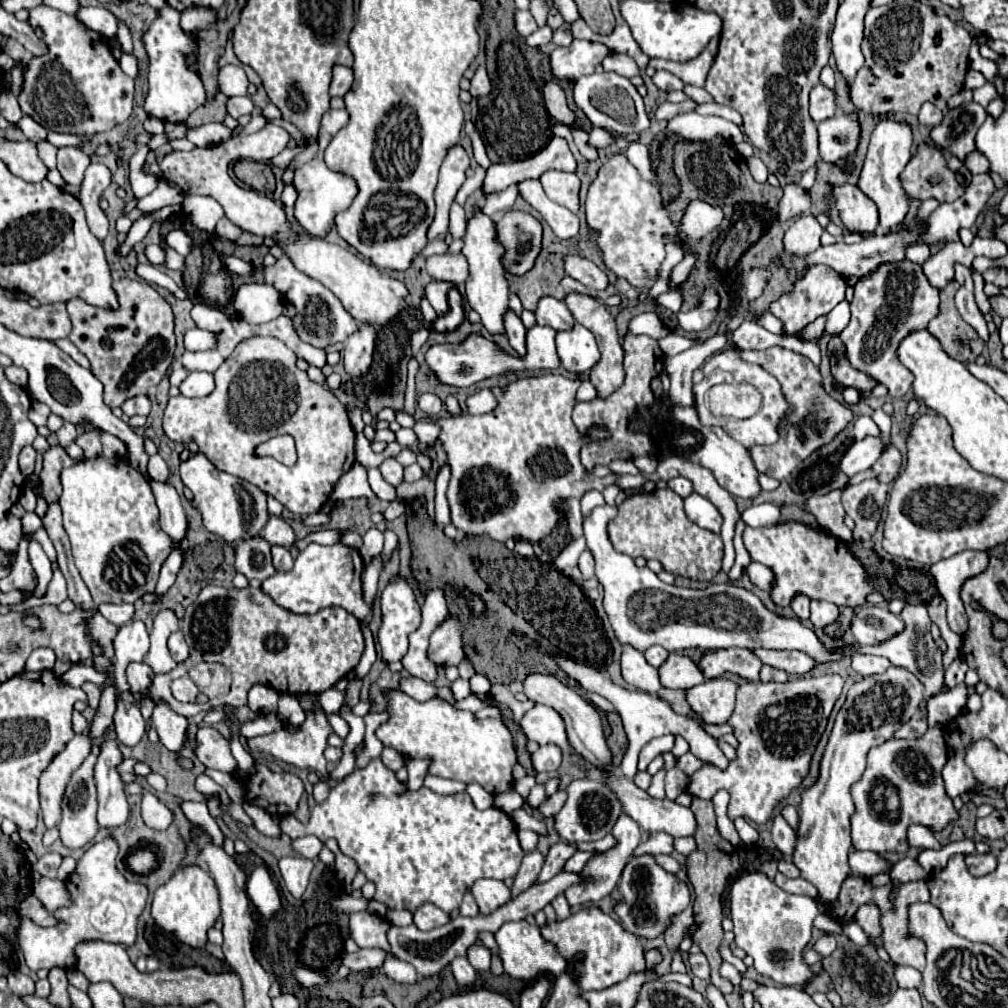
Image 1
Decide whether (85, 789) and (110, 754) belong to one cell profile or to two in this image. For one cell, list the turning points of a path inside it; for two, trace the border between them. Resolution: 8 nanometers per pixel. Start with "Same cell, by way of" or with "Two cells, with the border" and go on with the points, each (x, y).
Two cells, with the border (97, 757), (96, 765), (94, 768), (94, 780), (96, 783), (96, 792), (98, 797), (98, 809), (96, 814), (96, 820), (100, 828)

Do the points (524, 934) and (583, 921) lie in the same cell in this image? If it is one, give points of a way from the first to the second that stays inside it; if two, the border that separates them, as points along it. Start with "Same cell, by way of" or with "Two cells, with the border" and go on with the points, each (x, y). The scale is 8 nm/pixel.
Two cells, with the border (540, 929), (543, 937), (557, 946), (559, 953), (566, 959), (567, 967)

